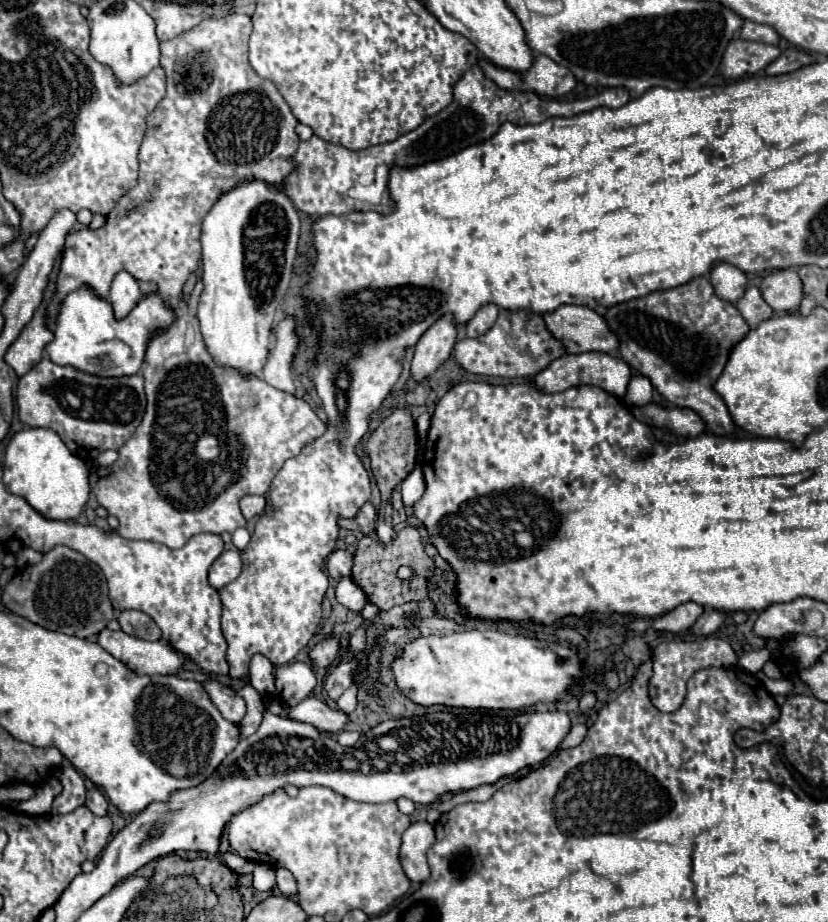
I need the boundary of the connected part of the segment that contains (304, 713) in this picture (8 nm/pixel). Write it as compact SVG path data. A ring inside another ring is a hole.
M275 697L275 701L269 707L269 711L279 715L283 709L289 711L291 719L309 723L309 725L313 725L315 729L319 729L323 733L339 733L349 723L349 715L347 713L327 707L321 699L315 699L315 697L307 697L305 701L301 701L295 707L287 707L287 705L283 705L279 701L279 697Z

